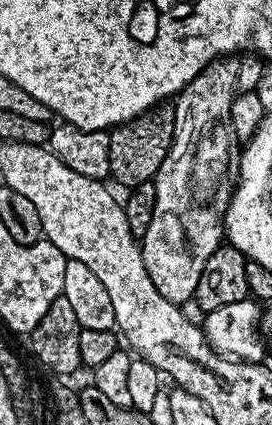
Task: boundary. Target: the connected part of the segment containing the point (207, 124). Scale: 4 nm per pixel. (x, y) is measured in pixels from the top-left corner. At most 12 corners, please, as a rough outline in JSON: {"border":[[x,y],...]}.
{"border":[[237,59],[172,106],[139,238],[155,291],[193,301],[231,200]]}

